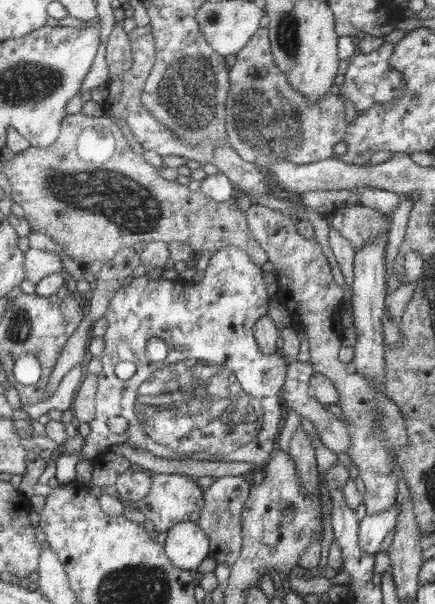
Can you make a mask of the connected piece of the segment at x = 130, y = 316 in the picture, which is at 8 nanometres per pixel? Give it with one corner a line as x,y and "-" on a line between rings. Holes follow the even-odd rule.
232,246
211,256
198,285
183,285
163,278
147,279
147,275
131,280
129,287
119,288
110,299
104,315
108,328
102,337
105,350
100,358
102,370
98,373
97,415
89,422
91,432
84,439
83,450
54,456
59,484
75,483
76,465
81,456
96,456
116,443
129,444
167,460
245,462
256,467
267,464
283,419
279,393
290,361
281,352
273,355
262,352
254,339
254,327
267,313
269,303
259,264
255,265
246,252
-
151,337
165,340
169,348
167,361
153,362
146,356
145,345
-
126,361
135,363
136,372
130,379
121,380
115,376
115,365
-
113,417
127,421
128,428
123,434
115,434
109,428
109,419

